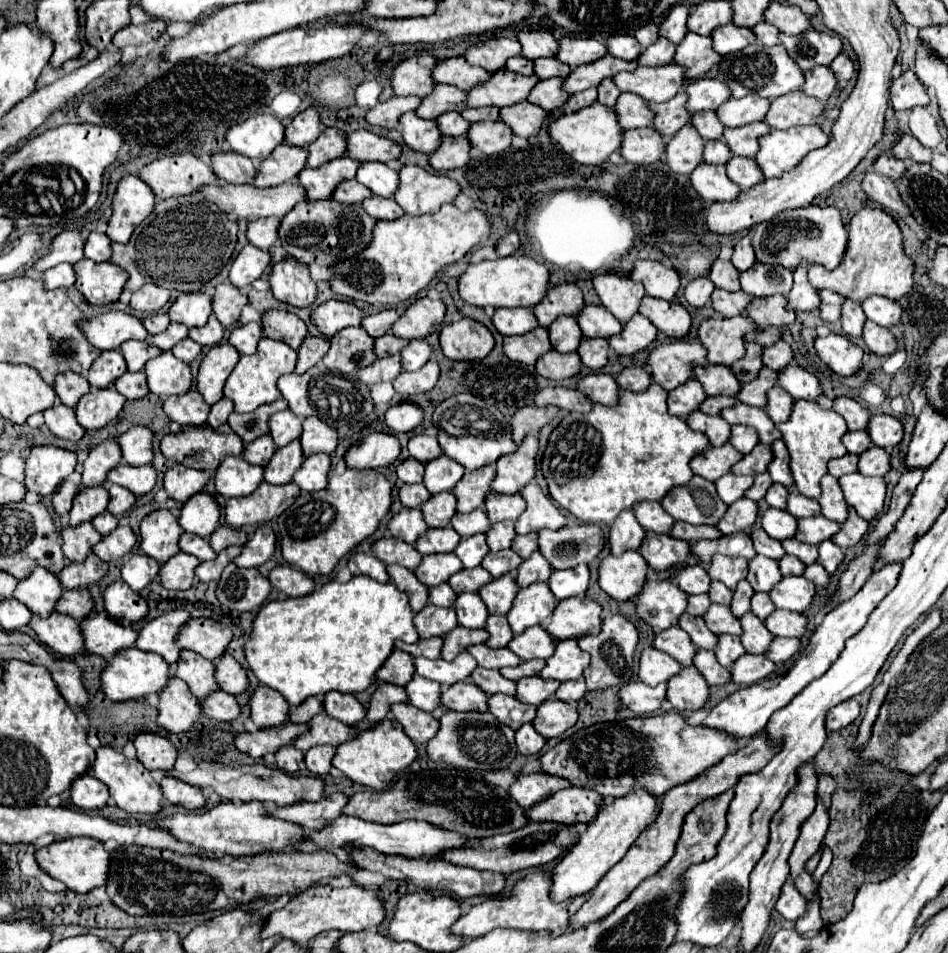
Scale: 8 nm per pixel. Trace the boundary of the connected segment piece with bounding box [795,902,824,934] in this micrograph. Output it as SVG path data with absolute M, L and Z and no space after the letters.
M820 902L816 904L807 905L806 914L802 917L802 920L798 920L795 924L798 934L806 934L810 930L821 930L824 926L823 920L820 915Z

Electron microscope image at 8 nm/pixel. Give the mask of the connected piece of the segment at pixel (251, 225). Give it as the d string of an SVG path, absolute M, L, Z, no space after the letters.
M258 218L258 220L248 222L248 230L246 230L248 242L256 248L268 250L276 240L278 224L280 224L278 218Z

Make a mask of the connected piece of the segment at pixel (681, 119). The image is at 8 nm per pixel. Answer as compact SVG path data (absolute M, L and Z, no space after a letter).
M678 92L668 102L648 104L648 108L654 112L652 126L656 128L656 132L662 134L664 140L672 138L672 134L676 134L682 126L686 126L690 122L690 112L686 112L686 108L684 108L686 100L688 100L686 94Z

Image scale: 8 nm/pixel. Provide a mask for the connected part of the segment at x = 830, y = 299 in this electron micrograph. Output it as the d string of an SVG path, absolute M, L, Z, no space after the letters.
M818 290L820 294L820 308L818 314L824 322L838 322L840 318L840 306L844 302L844 296L832 292L832 290Z

